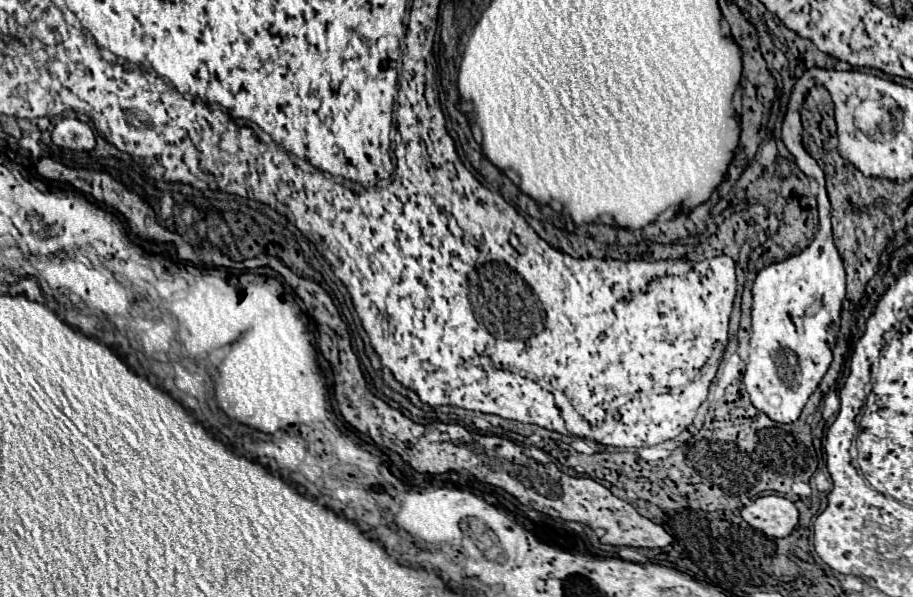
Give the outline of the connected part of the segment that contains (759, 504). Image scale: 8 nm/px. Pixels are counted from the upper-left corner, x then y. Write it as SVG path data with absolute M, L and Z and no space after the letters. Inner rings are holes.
M760 496L750 506L744 506L740 514L750 526L774 538L788 536L798 524L796 506L784 496Z

